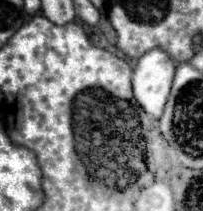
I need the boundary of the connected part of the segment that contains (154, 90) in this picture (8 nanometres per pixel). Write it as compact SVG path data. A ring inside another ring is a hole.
M161 48L145 52L133 70L133 94L139 106L153 118L163 114L175 76L175 62Z

